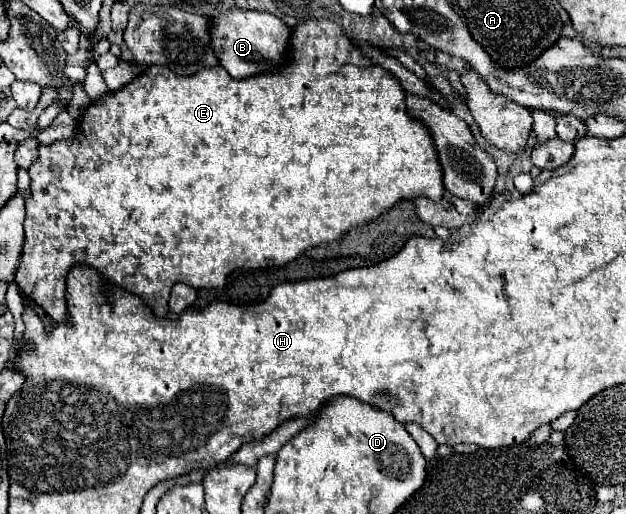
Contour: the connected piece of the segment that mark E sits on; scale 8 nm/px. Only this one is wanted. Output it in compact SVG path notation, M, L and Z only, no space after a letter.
M308 20L294 28L290 64L276 74L258 74L242 82L230 80L226 70L206 68L192 76L180 78L166 66L148 66L138 78L116 92L106 92L102 98L90 102L76 126L74 138L62 138L48 146L38 146L38 158L28 168L32 178L28 194L28 222L26 244L22 250L20 266L16 268L16 284L20 292L34 302L64 302L64 278L74 264L88 264L102 272L110 282L124 290L138 294L156 316L166 317L170 290L174 284L184 282L194 288L222 288L226 276L238 268L256 270L270 266L284 266L294 260L302 250L334 242L350 228L360 226L384 210L394 206L400 198L426 196L440 200L444 192L442 170L436 160L432 138L428 130L406 116L404 90L384 68L372 64L350 42L342 28L328 20Z

